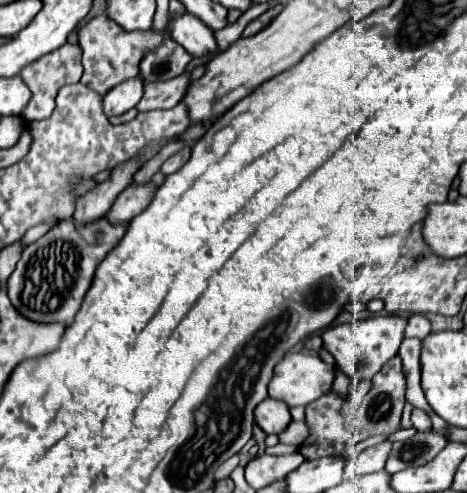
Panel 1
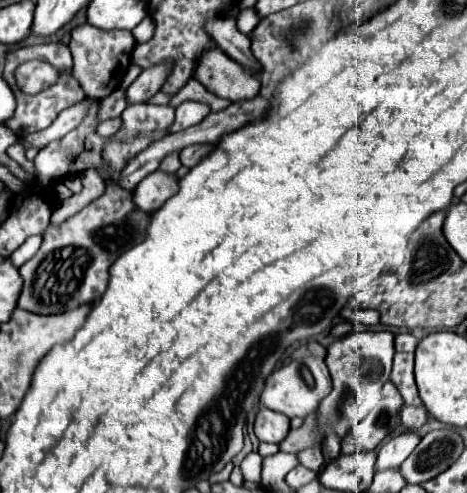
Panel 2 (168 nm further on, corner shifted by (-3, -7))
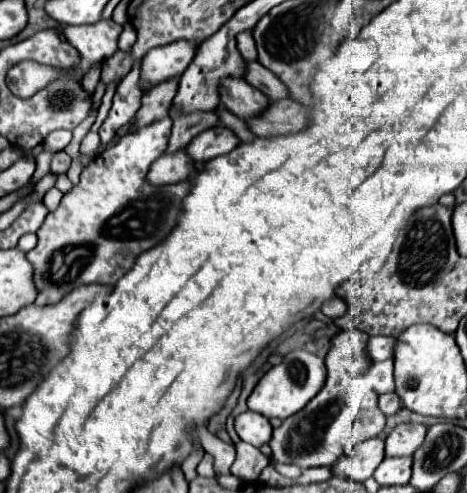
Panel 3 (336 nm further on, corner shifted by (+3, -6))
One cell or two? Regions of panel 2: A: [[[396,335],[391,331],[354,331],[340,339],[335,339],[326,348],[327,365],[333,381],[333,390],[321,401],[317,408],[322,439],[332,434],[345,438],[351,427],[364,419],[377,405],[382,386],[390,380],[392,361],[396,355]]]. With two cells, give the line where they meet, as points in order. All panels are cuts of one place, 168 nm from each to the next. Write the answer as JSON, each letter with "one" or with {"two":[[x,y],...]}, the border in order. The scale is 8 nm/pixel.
{"A":"one"}

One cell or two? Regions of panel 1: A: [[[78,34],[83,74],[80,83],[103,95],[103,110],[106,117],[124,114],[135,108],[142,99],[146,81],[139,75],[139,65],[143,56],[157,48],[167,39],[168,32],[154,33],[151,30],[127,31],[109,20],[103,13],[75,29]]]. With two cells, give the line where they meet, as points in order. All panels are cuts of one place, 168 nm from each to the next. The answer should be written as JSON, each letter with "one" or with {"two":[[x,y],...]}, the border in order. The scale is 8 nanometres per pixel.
{"A":{"two":[[138,75],[120,81],[103,95]]}}

